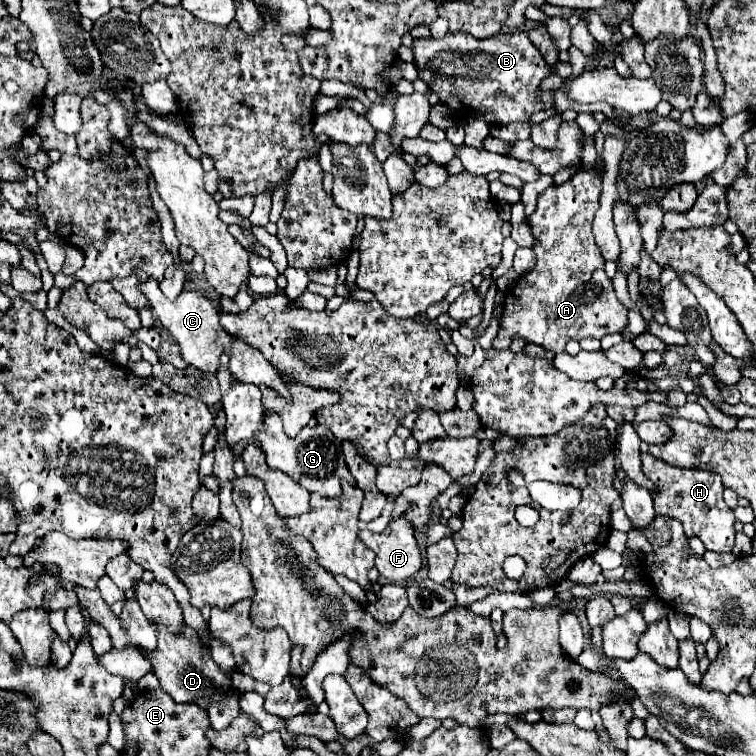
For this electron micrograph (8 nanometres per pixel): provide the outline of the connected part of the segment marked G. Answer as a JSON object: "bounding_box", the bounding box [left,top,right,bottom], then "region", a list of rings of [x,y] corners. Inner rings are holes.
{"bounding_box":[257,413,355,499],"region":[[[265,413],[265,429],[261,429],[261,433],[257,433],[257,439],[267,455],[267,465],[283,471],[293,481],[297,481],[301,487],[305,487],[309,493],[319,493],[321,497],[333,499],[343,493],[341,481],[349,481],[351,485],[355,485],[355,481],[345,465],[345,459],[341,457],[341,453],[343,453],[341,443],[323,425],[303,427],[297,433],[297,437],[291,439],[283,433],[283,423],[279,421],[279,417]]]}

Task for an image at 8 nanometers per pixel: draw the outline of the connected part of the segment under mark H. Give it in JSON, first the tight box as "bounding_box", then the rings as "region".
{"bounding_box":[641,453,735,551],"region":[[[641,453],[643,473],[659,487],[659,495],[653,497],[655,513],[671,519],[679,519],[687,537],[699,537],[707,551],[731,551],[735,543],[735,515],[723,501],[723,483],[717,473],[701,469],[679,469],[649,453]]]}

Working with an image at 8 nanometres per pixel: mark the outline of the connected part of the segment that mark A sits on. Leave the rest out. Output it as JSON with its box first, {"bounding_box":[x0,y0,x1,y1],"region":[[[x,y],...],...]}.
{"bounding_box":[493,171,627,353],"region":[[[577,171],[567,183],[563,185],[551,185],[543,193],[539,193],[537,209],[529,219],[531,231],[537,239],[537,245],[533,247],[537,265],[533,271],[525,273],[517,289],[511,291],[505,305],[503,305],[503,317],[501,317],[501,329],[497,337],[493,339],[493,349],[509,349],[511,341],[515,337],[523,337],[525,341],[539,343],[547,347],[553,353],[563,353],[569,339],[581,341],[585,337],[601,339],[611,333],[621,333],[627,325],[627,309],[619,303],[613,291],[611,279],[607,279],[603,269],[603,255],[595,243],[591,225],[595,211],[599,209],[599,197],[601,197],[601,175],[599,171]]]}

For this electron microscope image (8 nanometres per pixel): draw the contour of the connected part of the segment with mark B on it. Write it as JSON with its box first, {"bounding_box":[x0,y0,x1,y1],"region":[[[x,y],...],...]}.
{"bounding_box":[413,33,553,125],"region":[[[447,33],[443,39],[417,39],[413,45],[419,77],[437,91],[441,103],[459,115],[475,115],[489,125],[527,123],[533,113],[553,107],[553,91],[539,93],[539,83],[551,71],[529,41],[527,33],[499,33],[489,39],[475,39],[469,33]]]}

